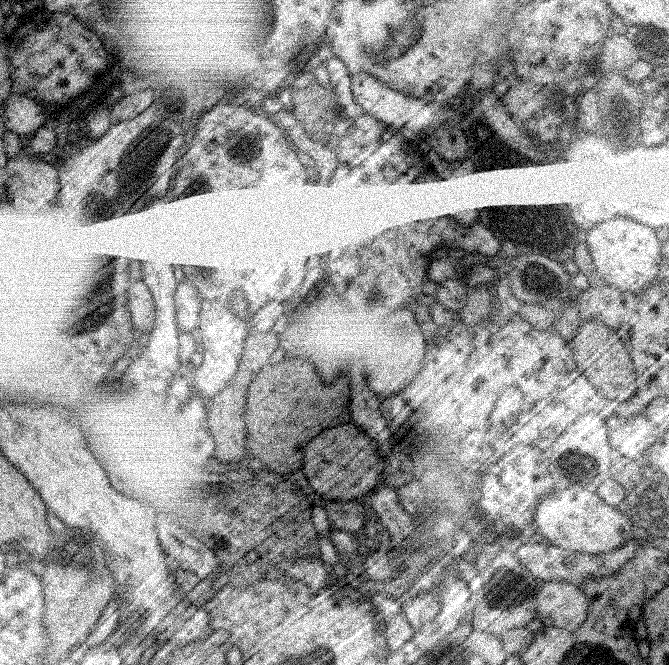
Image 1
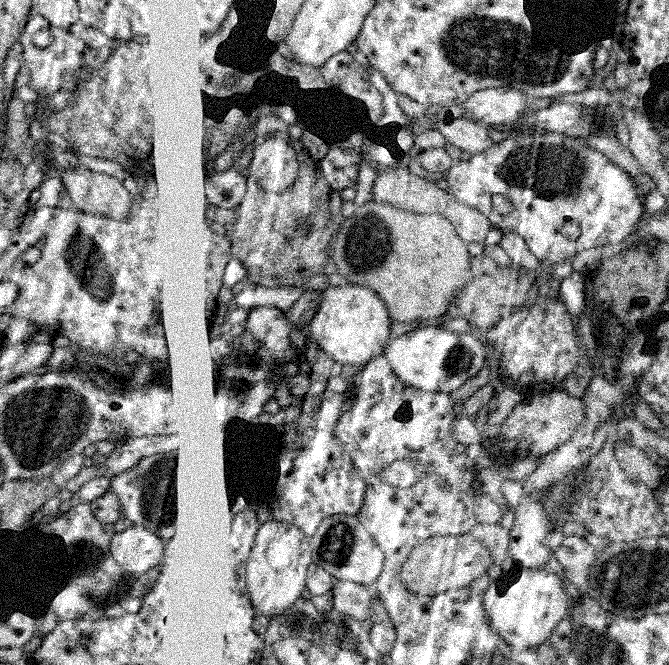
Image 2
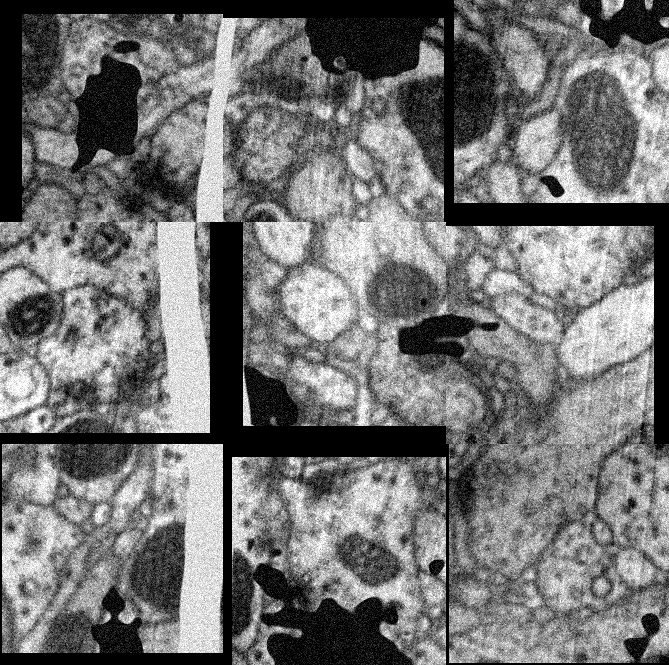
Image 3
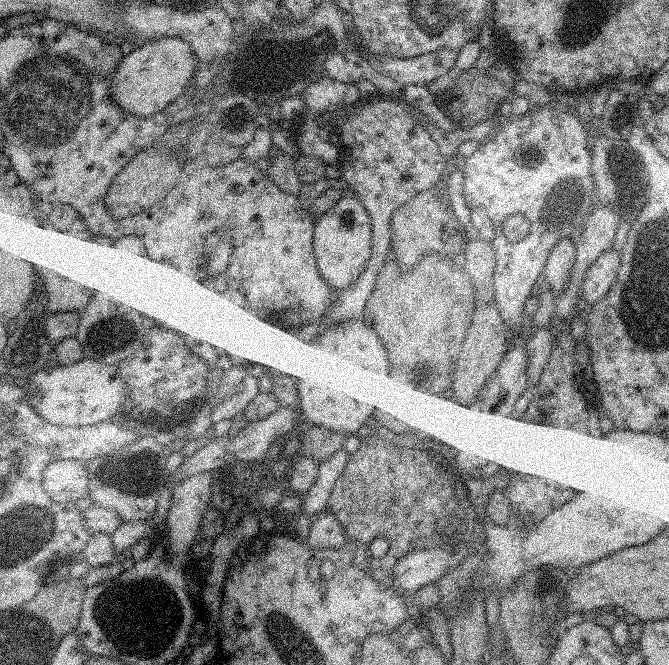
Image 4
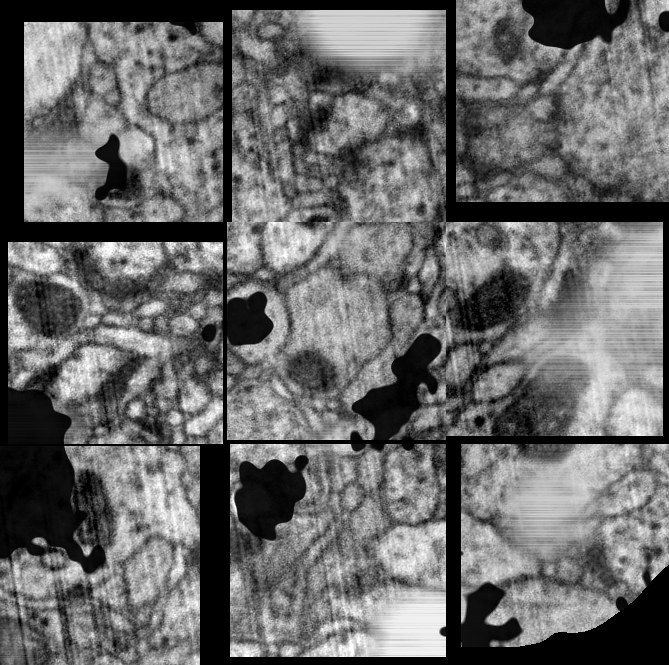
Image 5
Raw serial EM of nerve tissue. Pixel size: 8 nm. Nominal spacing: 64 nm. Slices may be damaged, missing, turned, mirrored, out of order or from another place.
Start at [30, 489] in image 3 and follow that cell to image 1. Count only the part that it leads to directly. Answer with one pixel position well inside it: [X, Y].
[560, 606]

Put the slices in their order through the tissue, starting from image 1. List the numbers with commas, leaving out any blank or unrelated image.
1, 4, 5, 2, 3

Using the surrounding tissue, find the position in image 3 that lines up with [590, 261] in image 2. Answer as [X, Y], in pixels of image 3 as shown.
[350, 85]

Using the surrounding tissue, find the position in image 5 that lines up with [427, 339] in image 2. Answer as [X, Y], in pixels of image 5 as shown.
[302, 255]

